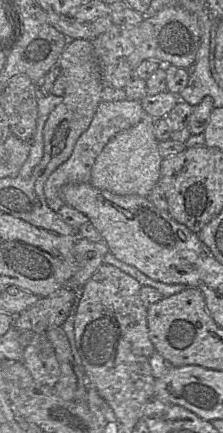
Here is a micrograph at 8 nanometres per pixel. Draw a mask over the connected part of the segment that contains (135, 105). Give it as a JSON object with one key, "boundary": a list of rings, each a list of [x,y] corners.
{"boundary":[[[137,100],[101,101],[96,109],[94,118],[89,128],[77,140],[73,153],[67,161],[56,168],[48,177],[44,186],[44,195],[48,206],[55,212],[65,205],[59,197],[59,189],[68,183],[89,182],[91,168],[96,157],[107,143],[119,132],[137,125],[149,116]]]}

